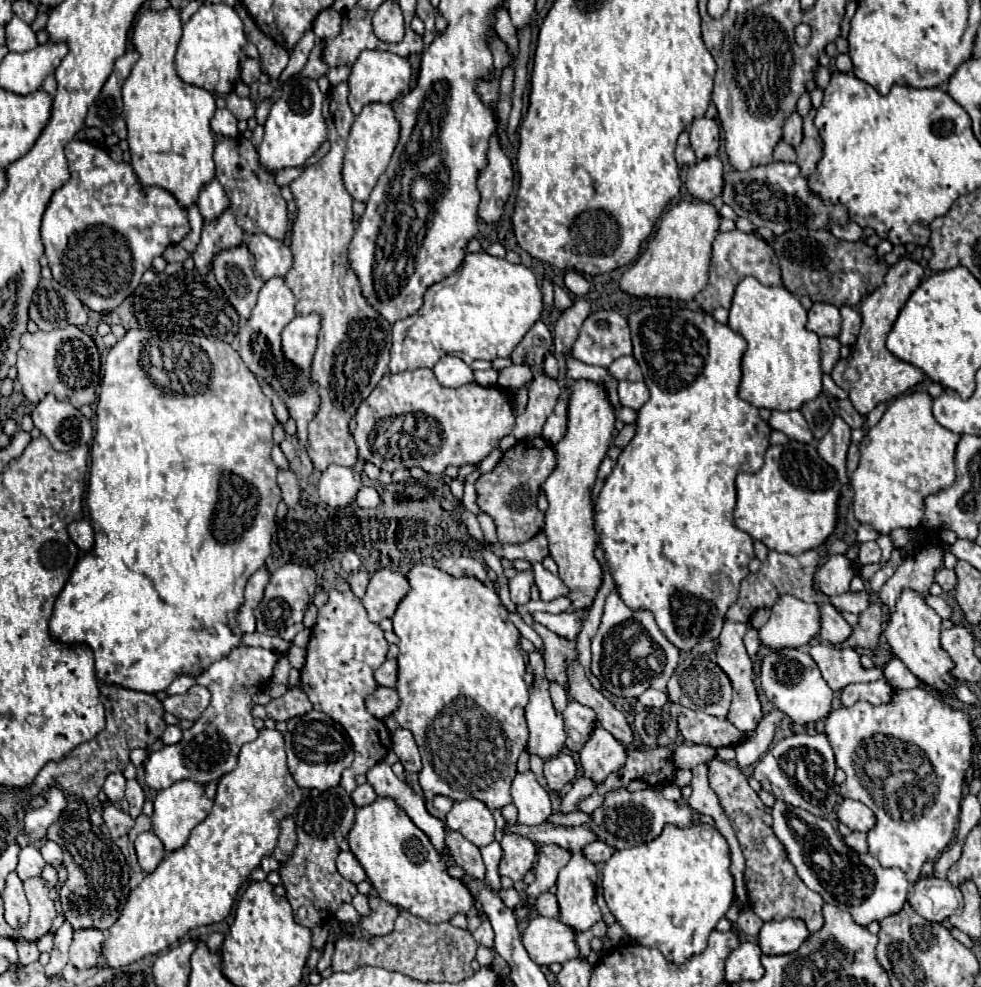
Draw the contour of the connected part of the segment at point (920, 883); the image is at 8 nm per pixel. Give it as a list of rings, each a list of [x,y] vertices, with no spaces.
[[[920,877],[912,885],[908,903],[924,919],[942,923],[962,907],[962,893],[948,879]]]

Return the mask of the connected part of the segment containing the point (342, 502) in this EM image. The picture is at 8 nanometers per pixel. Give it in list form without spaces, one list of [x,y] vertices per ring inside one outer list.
[[[330,465],[318,481],[320,499],[330,507],[346,507],[354,503],[360,487],[360,473],[342,465]]]

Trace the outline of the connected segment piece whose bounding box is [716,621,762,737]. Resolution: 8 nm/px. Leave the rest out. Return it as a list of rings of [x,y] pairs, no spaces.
[[[726,621],[724,623],[724,629],[718,637],[720,641],[720,649],[716,651],[716,657],[718,657],[718,665],[720,669],[730,677],[732,681],[732,689],[736,695],[732,695],[732,705],[730,705],[730,711],[728,711],[728,721],[740,729],[744,733],[744,737],[750,737],[756,729],[756,725],[760,723],[760,717],[762,717],[762,711],[760,711],[760,701],[758,701],[758,695],[756,695],[756,687],[754,687],[754,681],[752,681],[752,661],[742,645],[742,637],[746,633],[746,625],[744,623],[730,623]]]

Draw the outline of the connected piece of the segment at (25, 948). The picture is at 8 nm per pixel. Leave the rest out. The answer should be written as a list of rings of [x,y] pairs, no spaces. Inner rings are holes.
[[[14,939],[14,945],[16,945],[16,951],[18,951],[18,965],[16,967],[26,967],[28,963],[32,961],[38,961],[40,957],[40,951],[36,949],[36,943],[34,941],[28,941],[28,939]]]

